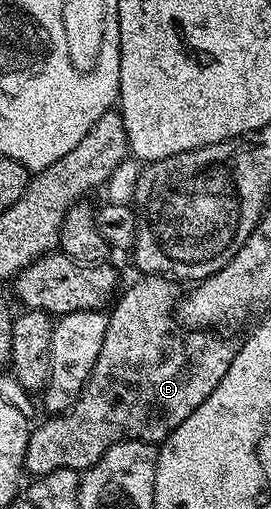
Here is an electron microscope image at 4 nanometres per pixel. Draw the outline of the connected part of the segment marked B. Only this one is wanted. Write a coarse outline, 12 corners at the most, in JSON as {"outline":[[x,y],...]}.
{"outline":[[175,285],[115,299],[88,383],[29,433],[24,470],[163,442],[233,347],[176,331]]}

